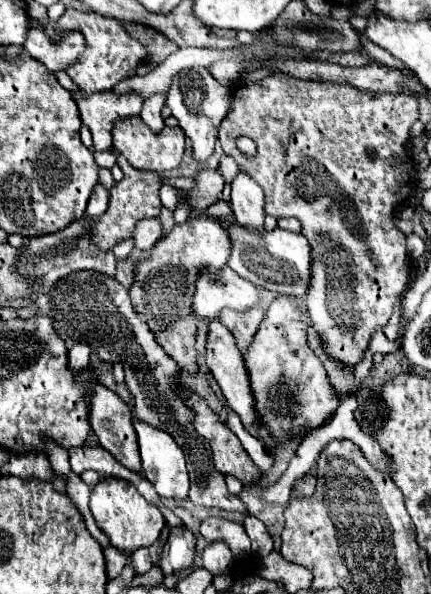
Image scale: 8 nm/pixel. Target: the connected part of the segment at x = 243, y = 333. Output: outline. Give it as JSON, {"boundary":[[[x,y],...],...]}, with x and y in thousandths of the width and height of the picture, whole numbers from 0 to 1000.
{"boundary":[[[592,515],[573,525],[541,525],[541,522],[517,522],[508,529],[508,539],[531,552],[531,559],[545,566],[550,582],[559,596],[578,586],[578,576],[587,576],[587,566],[601,552],[601,545],[615,535],[615,522],[606,515]]]}

